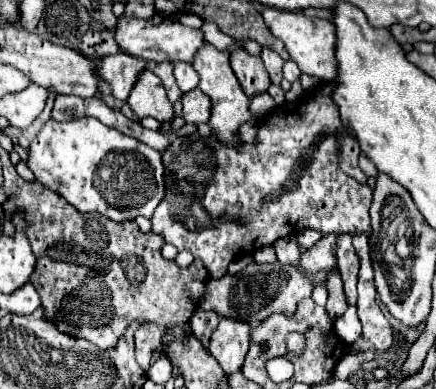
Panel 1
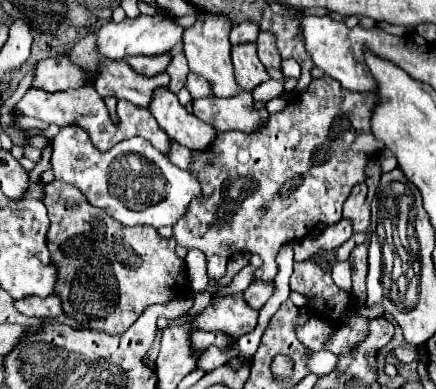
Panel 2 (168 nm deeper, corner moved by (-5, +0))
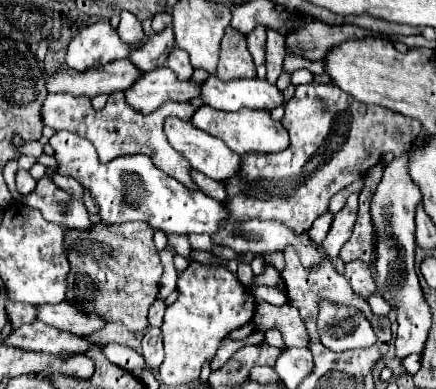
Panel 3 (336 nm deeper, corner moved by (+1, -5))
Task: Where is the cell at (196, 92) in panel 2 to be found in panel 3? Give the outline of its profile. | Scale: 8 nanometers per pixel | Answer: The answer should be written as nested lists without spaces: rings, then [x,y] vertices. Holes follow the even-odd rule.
[[[209,76],[201,84],[201,96],[207,106],[215,110],[235,112],[239,108],[271,110],[283,104],[283,96],[277,86],[271,86],[267,80],[229,80],[221,82],[215,76]]]

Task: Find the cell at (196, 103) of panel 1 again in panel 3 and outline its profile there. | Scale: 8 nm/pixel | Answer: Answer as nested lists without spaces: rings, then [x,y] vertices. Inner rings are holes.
[[[201,106],[195,110],[191,124],[199,130],[209,132],[211,136],[221,138],[233,152],[245,154],[245,152],[277,152],[283,150],[289,144],[289,134],[285,128],[269,118],[267,110],[249,110],[241,108],[237,112],[219,112],[209,106]]]

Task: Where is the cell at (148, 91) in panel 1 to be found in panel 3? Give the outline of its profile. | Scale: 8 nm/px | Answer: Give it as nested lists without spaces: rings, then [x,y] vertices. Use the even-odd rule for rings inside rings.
[[[169,116],[169,118],[165,118],[163,132],[165,132],[169,144],[171,144],[181,156],[185,156],[185,158],[189,160],[191,168],[203,172],[205,176],[209,176],[209,178],[221,182],[221,180],[233,176],[233,174],[239,170],[239,154],[231,152],[231,150],[225,146],[225,142],[221,142],[219,138],[215,138],[215,136],[211,136],[211,134],[207,134],[207,132],[195,128],[191,122],[185,122],[185,120],[181,120],[181,118]]]

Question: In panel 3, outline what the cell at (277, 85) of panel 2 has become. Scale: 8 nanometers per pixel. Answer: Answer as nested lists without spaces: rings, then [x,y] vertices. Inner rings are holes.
[[[267,30],[267,82],[275,84],[279,74],[283,72],[283,60],[285,60],[285,36],[275,32],[275,30]]]

